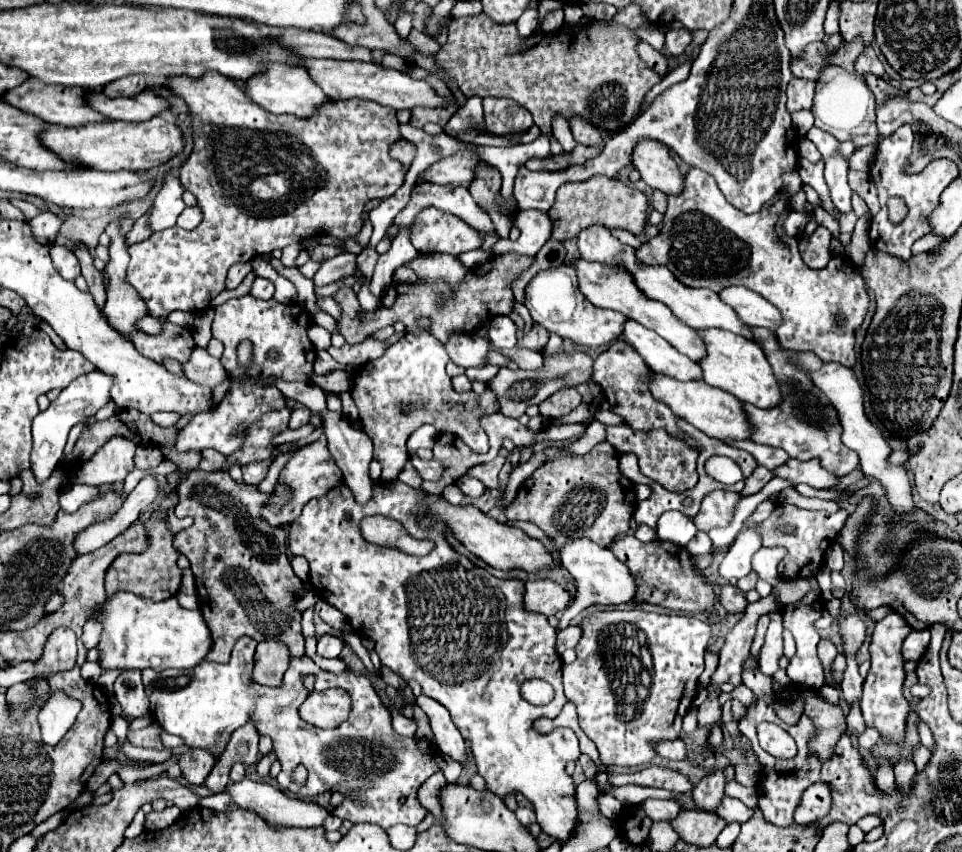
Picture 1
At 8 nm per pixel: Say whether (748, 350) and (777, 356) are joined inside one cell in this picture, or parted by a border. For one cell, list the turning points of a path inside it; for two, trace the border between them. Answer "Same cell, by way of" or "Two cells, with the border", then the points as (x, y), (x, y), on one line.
Two cells, with the border (741, 401), (749, 402), (760, 408), (776, 407), (781, 402), (779, 382), (774, 376), (761, 345), (753, 339)

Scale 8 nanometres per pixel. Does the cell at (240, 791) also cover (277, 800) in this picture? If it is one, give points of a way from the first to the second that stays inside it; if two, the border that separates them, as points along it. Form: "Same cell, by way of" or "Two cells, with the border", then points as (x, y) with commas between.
Same cell, by way of (259, 794)

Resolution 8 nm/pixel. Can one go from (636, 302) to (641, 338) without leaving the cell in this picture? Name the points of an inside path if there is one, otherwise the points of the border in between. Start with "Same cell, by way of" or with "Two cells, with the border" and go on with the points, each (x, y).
Two cells, with the border (627, 319), (634, 319), (647, 329), (653, 330), (656, 334), (662, 336), (664, 340), (667, 340), (676, 350), (690, 358), (690, 360), (698, 361)

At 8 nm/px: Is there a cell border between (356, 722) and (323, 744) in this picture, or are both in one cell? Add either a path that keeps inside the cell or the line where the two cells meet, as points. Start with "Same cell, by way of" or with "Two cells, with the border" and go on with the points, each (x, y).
Same cell, by way of (358, 734)

